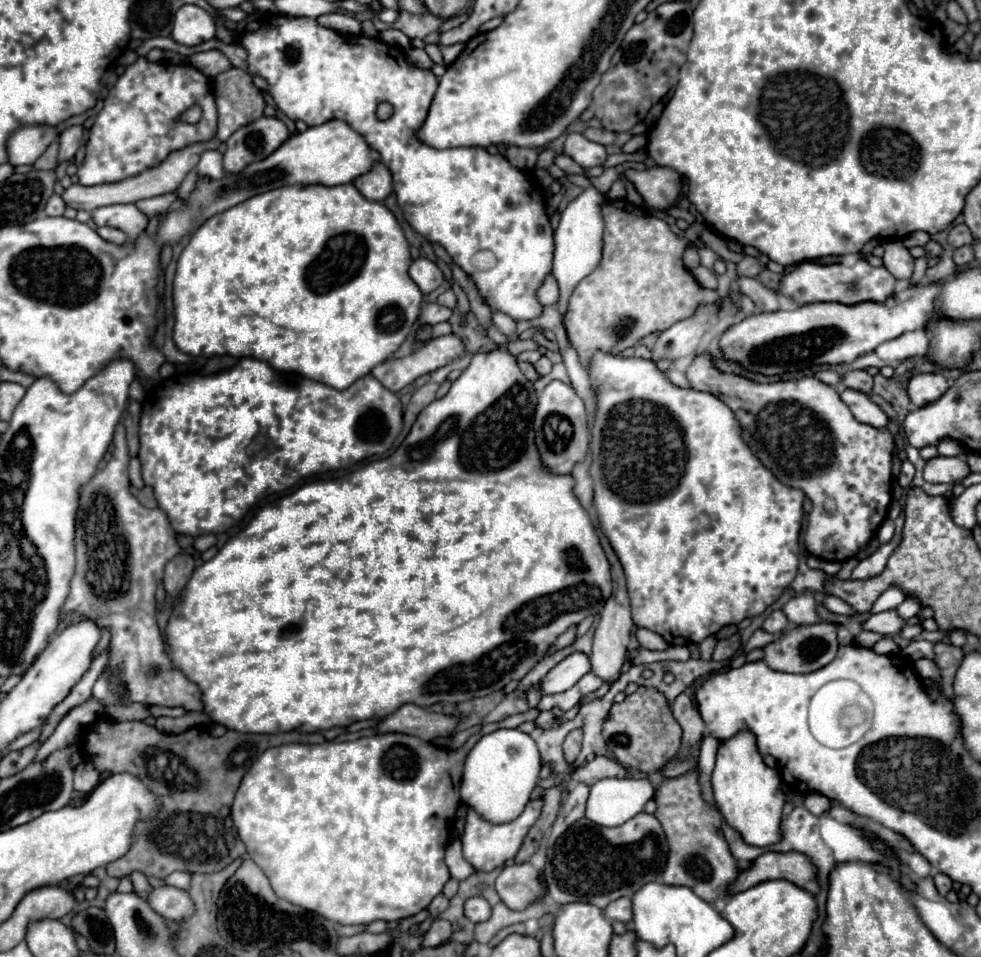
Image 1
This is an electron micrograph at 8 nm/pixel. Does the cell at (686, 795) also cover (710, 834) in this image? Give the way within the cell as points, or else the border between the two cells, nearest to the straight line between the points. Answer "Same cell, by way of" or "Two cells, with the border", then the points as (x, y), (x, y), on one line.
Same cell, by way of (696, 798)

